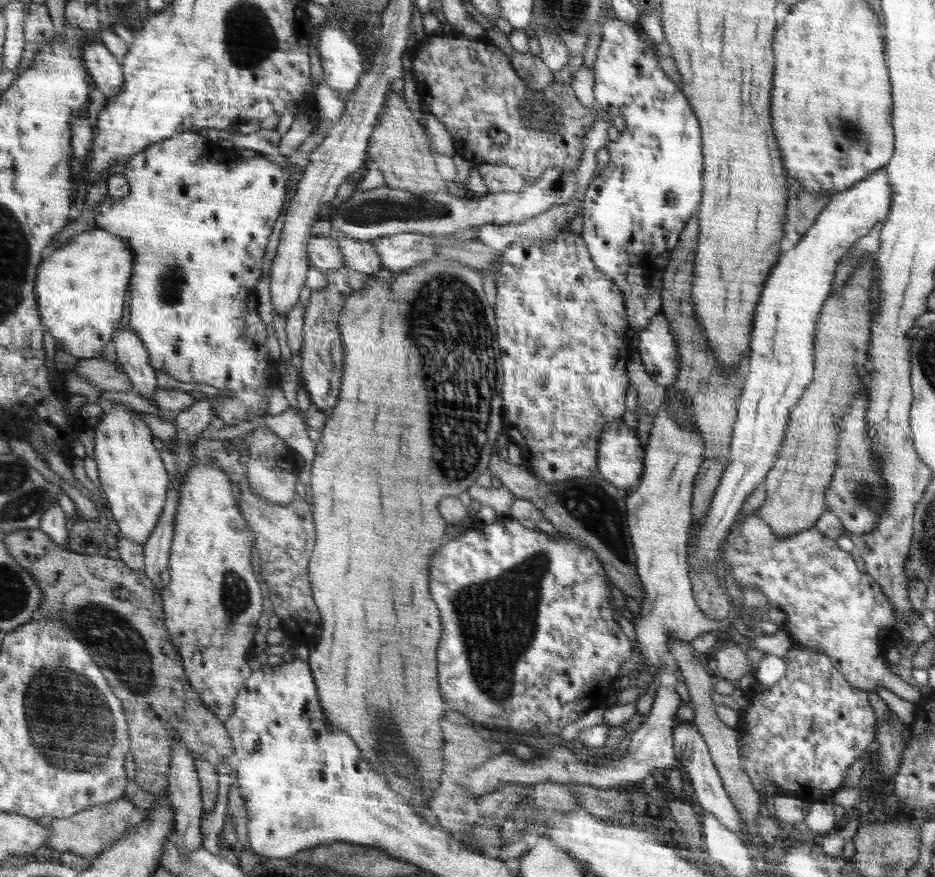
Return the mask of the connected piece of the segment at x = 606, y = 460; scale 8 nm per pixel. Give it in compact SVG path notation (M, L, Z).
M610 421L606 434L602 434L602 454L598 454L598 474L619 489L634 489L643 473L645 450L640 446L637 433L631 424L624 421Z

